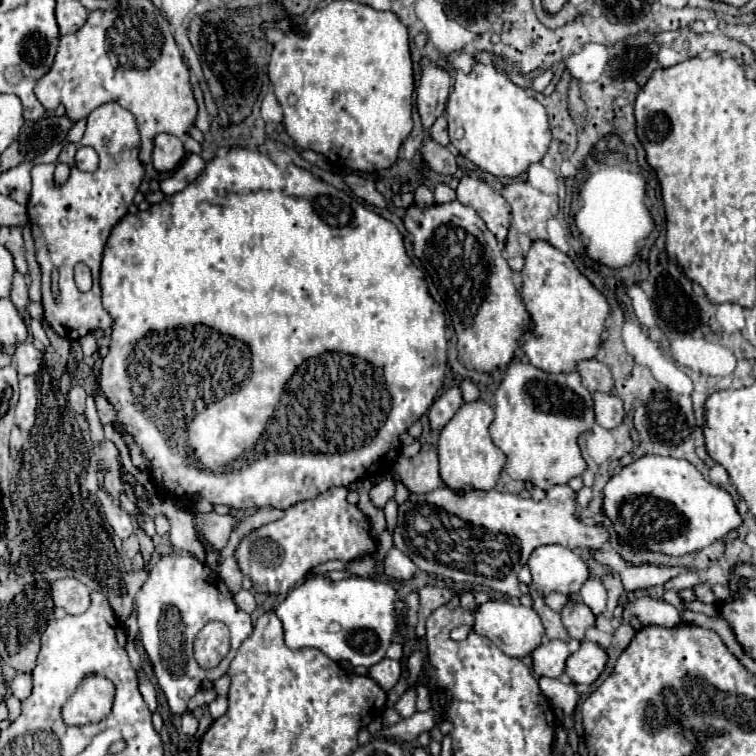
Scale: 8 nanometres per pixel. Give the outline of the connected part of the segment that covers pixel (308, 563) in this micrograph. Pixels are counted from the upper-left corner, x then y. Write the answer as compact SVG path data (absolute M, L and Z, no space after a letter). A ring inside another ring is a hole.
M329 488L327 492L319 494L317 498L299 502L287 510L287 514L277 520L269 522L257 530L253 530L237 548L237 564L241 566L243 574L253 580L253 588L263 594L287 594L297 582L303 582L311 568L325 564L327 560L357 560L375 552L375 540L371 536L371 526L367 516L357 508L351 506L347 500L347 488Z

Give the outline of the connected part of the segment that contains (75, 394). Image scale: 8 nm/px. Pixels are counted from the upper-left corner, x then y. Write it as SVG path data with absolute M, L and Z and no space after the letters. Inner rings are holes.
M79 384L71 386L67 398L69 398L69 406L71 406L73 412L83 412L85 410L85 390Z

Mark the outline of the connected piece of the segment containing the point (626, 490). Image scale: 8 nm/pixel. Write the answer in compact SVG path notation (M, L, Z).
M643 456L615 474L603 488L603 512L611 520L619 542L625 542L637 552L647 548L667 556L683 556L693 550L701 550L715 540L721 540L741 524L741 516L737 514L731 494L707 482L691 462L667 456Z

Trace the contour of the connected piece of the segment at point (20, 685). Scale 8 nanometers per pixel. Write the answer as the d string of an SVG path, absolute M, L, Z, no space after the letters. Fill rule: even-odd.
M17 674L11 682L11 692L13 696L17 696L19 700L25 700L31 694L31 674Z

